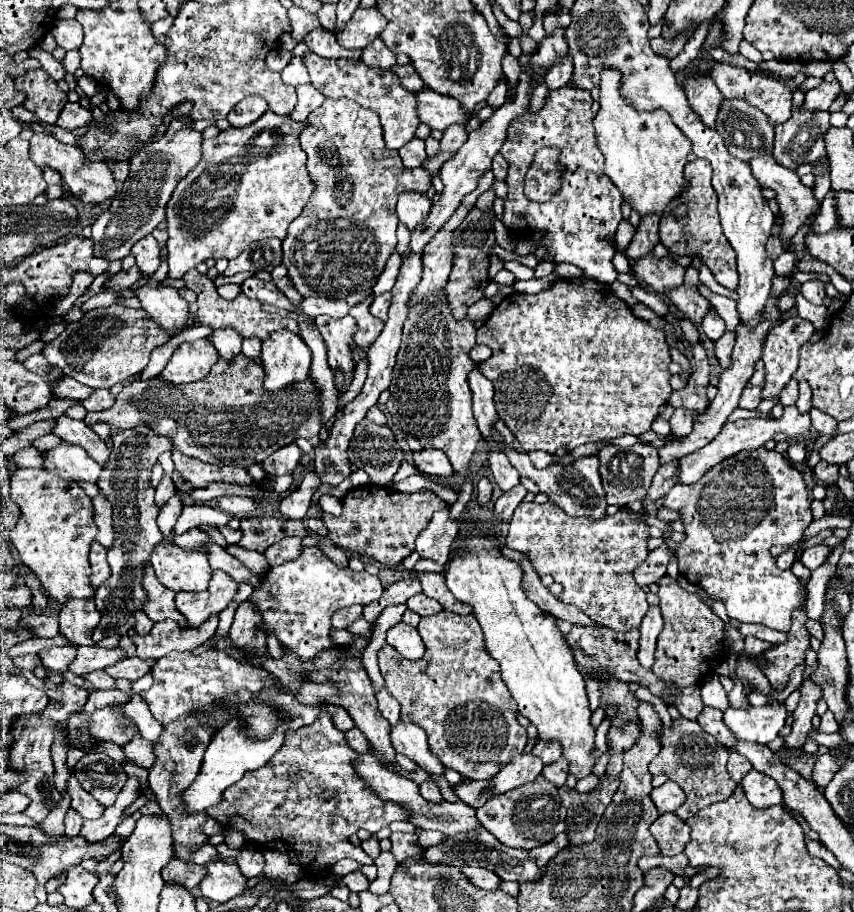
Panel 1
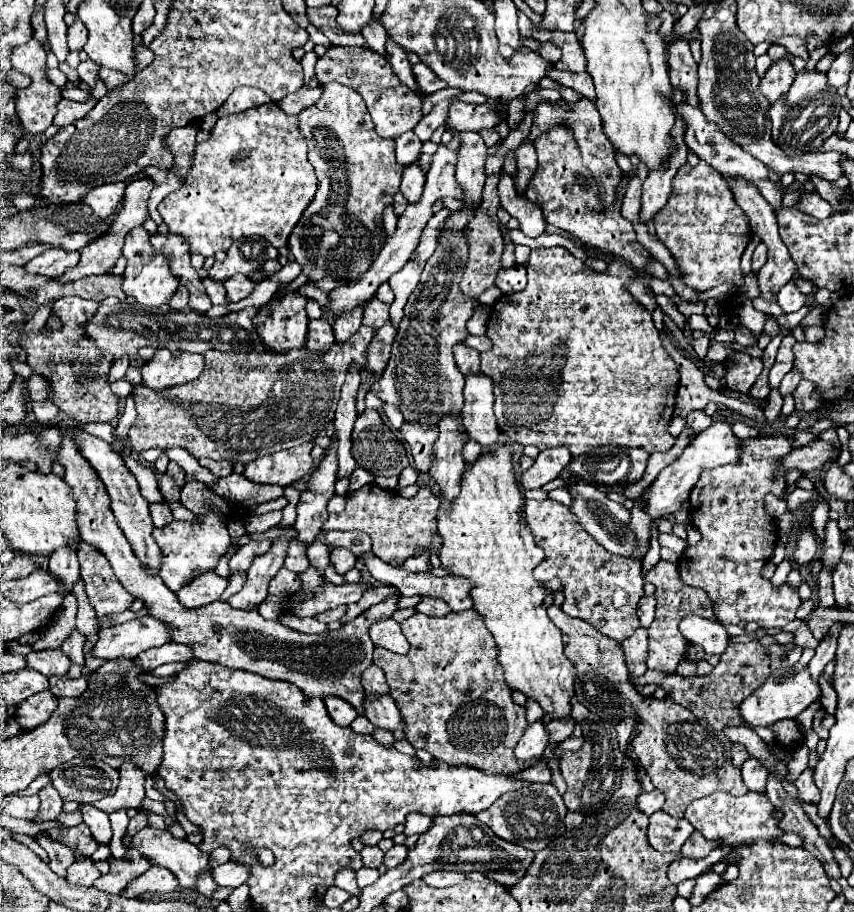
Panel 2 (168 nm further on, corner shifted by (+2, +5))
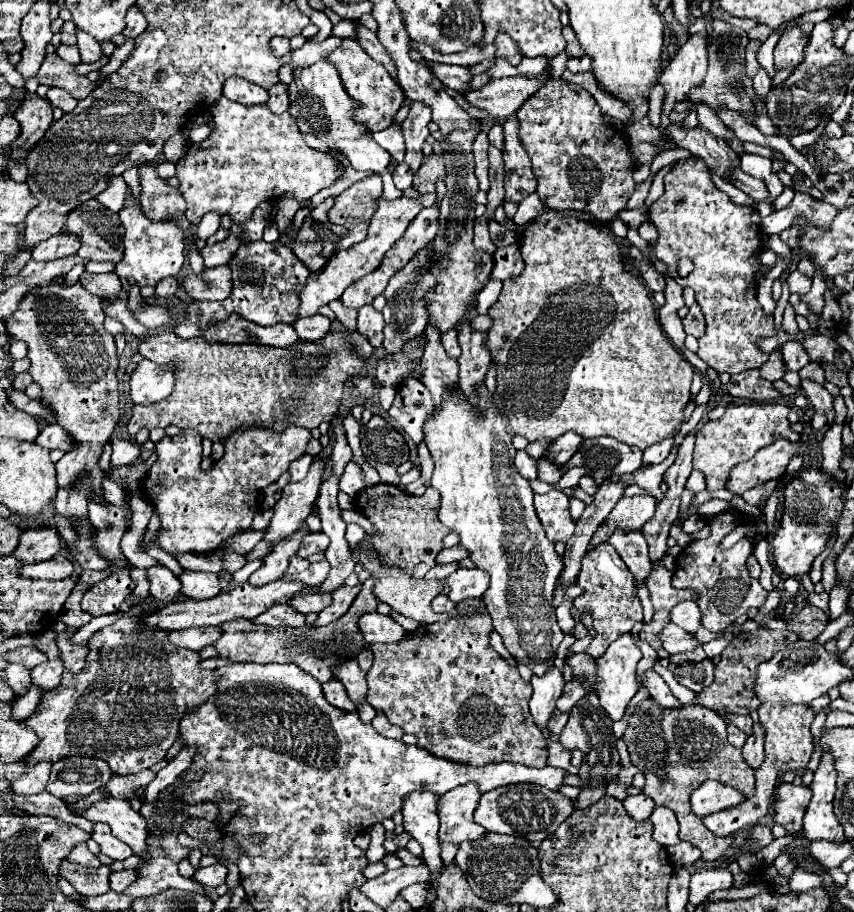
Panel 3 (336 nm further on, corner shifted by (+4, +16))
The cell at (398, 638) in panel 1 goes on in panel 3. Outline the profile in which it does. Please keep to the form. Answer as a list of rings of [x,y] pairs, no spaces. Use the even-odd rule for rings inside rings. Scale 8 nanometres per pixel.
[[[368,612],[358,620],[358,628],[364,636],[366,642],[370,644],[392,644],[402,640],[402,636],[406,636],[404,628],[400,628],[400,624],[396,624],[390,616],[382,616],[378,612]]]

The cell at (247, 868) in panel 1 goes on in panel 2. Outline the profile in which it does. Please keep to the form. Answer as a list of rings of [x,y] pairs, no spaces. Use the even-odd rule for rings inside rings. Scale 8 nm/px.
[[[226,861],[224,865],[214,867],[212,877],[220,887],[238,887],[238,885],[246,883],[246,879],[248,879],[248,865],[236,863],[236,861]]]

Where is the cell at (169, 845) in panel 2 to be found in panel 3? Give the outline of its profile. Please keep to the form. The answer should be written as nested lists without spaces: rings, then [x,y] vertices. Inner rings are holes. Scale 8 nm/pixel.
[[[102,798],[90,804],[88,808],[78,810],[78,814],[90,822],[108,824],[112,834],[124,844],[128,844],[134,850],[134,854],[146,852],[146,838],[148,838],[146,820],[142,820],[140,812],[134,812],[126,800]]]

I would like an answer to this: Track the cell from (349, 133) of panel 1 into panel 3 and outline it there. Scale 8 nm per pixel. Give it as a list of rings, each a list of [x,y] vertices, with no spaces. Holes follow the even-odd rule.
[[[320,60],[312,66],[296,68],[294,70],[294,80],[288,84],[288,96],[290,96],[290,108],[288,112],[296,118],[298,128],[302,132],[310,132],[316,136],[322,136],[324,140],[334,142],[334,138],[360,138],[360,136],[370,136],[370,132],[352,120],[354,110],[358,104],[350,100],[346,94],[338,70],[328,62]]]

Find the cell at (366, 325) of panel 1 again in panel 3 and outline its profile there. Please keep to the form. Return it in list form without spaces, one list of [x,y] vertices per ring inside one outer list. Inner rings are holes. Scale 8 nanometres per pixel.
[[[172,330],[154,332],[152,336],[146,336],[138,352],[144,358],[150,358],[158,364],[174,364],[174,392],[170,398],[168,408],[134,408],[134,422],[128,424],[130,436],[136,436],[136,432],[144,426],[148,430],[152,428],[166,428],[168,424],[174,424],[178,428],[194,428],[200,432],[202,438],[208,438],[212,442],[220,442],[224,436],[232,434],[240,428],[252,428],[252,426],[270,426],[270,428],[282,428],[290,422],[302,428],[318,428],[322,422],[330,422],[342,400],[344,382],[358,374],[364,366],[364,358],[372,356],[372,346],[360,332],[328,332],[318,342],[304,342],[296,344],[294,348],[272,348],[272,346],[258,346],[258,344],[208,344],[202,340],[202,336],[192,340],[182,340],[174,336]]]

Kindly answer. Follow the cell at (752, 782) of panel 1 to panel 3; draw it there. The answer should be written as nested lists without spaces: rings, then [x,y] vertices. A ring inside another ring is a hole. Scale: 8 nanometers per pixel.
[[[758,722],[752,726],[752,734],[748,736],[746,744],[742,746],[742,752],[744,752],[746,762],[754,770],[764,762],[764,732],[762,732],[762,726]]]

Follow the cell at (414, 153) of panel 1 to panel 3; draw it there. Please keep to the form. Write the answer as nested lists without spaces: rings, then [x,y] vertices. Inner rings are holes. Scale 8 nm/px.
[[[392,124],[390,128],[382,130],[382,132],[374,132],[372,134],[374,142],[378,142],[378,146],[382,146],[398,164],[404,160],[404,136],[400,132],[400,126]]]

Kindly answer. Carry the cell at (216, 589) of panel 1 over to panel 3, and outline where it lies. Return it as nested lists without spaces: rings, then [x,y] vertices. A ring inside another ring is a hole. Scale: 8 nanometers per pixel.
[[[184,570],[178,578],[182,582],[182,592],[192,600],[208,600],[220,594],[220,582],[216,574]]]

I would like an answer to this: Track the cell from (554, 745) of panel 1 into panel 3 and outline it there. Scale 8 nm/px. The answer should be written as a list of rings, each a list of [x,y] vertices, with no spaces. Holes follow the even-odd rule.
[[[574,676],[570,682],[566,682],[566,686],[564,686],[564,692],[562,692],[562,696],[558,698],[558,708],[562,710],[562,712],[570,712],[572,710],[572,706],[582,698],[582,696],[586,696],[588,694],[588,690],[584,688],[584,684],[582,684],[582,680],[578,680],[578,676]]]

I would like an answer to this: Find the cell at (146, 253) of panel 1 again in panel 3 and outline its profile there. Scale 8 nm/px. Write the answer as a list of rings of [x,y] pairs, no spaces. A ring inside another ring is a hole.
[[[128,204],[120,212],[120,220],[124,224],[124,260],[114,268],[120,278],[132,278],[138,286],[156,286],[166,276],[176,276],[184,264],[184,234],[174,220],[152,222],[144,216],[140,204]]]

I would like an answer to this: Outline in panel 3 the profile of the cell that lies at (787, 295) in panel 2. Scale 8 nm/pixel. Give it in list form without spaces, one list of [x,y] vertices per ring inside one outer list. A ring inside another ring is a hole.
[[[792,272],[790,278],[788,278],[788,286],[790,286],[790,292],[796,292],[796,294],[806,294],[812,286],[812,278],[808,278],[806,274],[802,272]]]

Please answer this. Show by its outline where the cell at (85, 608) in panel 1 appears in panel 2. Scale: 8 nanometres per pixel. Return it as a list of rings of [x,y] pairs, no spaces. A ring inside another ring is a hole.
[[[62,547],[56,549],[54,555],[48,561],[48,569],[56,575],[60,585],[66,593],[72,591],[72,587],[80,581],[80,567],[76,559],[76,547]]]

